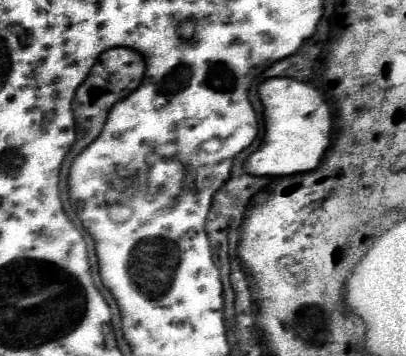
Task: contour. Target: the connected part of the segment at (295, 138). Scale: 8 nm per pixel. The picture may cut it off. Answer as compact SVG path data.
M269 78L257 92L265 106L265 136L261 146L247 158L245 172L253 176L289 176L315 170L331 142L331 114L323 96L311 84L295 78Z

